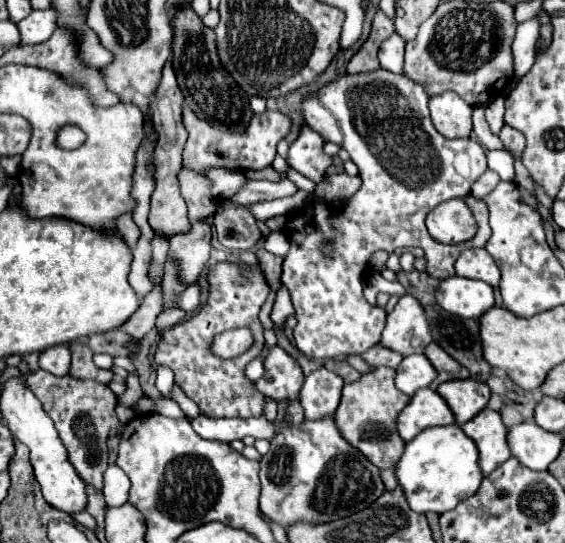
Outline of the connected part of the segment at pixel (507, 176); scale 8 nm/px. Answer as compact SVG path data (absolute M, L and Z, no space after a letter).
M489 150L487 164L501 176L501 180L513 180L513 156L507 150Z

